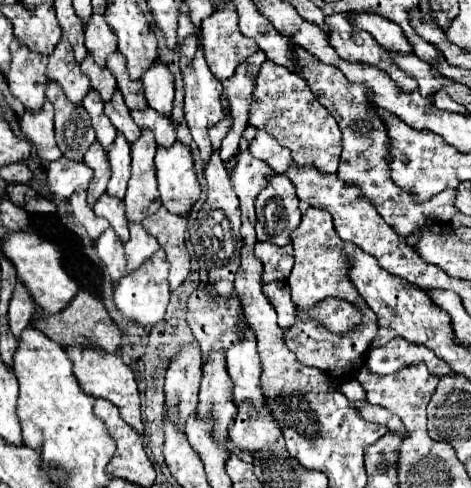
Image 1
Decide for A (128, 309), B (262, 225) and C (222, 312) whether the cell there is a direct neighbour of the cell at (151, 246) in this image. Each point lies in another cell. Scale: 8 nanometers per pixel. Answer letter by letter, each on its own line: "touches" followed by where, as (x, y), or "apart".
A: touches (144, 261)
B: apart
C: apart

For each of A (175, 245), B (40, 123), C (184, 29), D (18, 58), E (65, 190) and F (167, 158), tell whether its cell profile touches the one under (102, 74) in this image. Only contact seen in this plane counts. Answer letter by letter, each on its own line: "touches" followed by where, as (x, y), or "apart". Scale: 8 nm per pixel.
A: apart
B: apart
C: apart
D: apart
E: apart
F: apart

